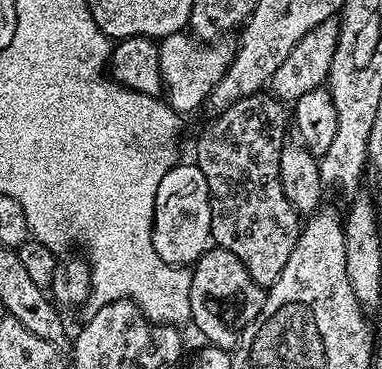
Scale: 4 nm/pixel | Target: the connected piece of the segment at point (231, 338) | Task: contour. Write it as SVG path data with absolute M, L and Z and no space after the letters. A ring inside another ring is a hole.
M213 246L205 251L196 260L191 273L191 326L196 326L211 346L231 352L240 342L240 334L258 317L264 304L265 288L259 287L254 277L246 273L246 265L224 247Z

